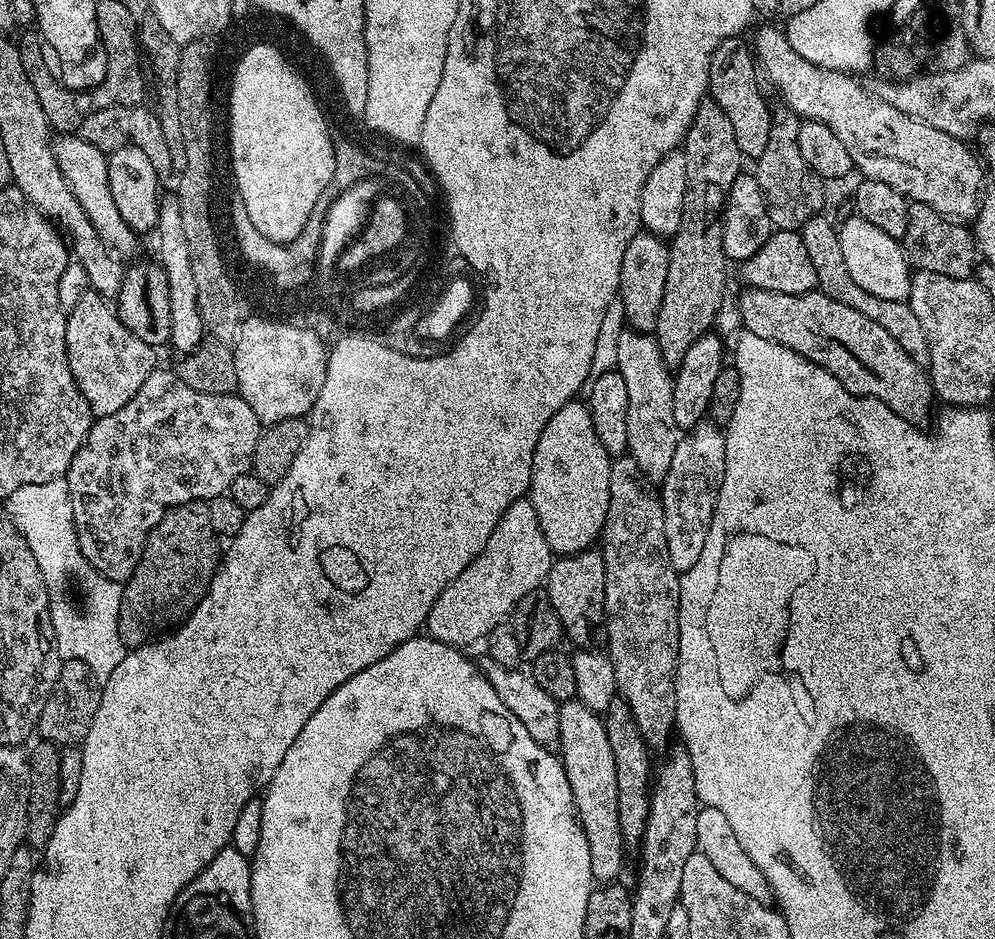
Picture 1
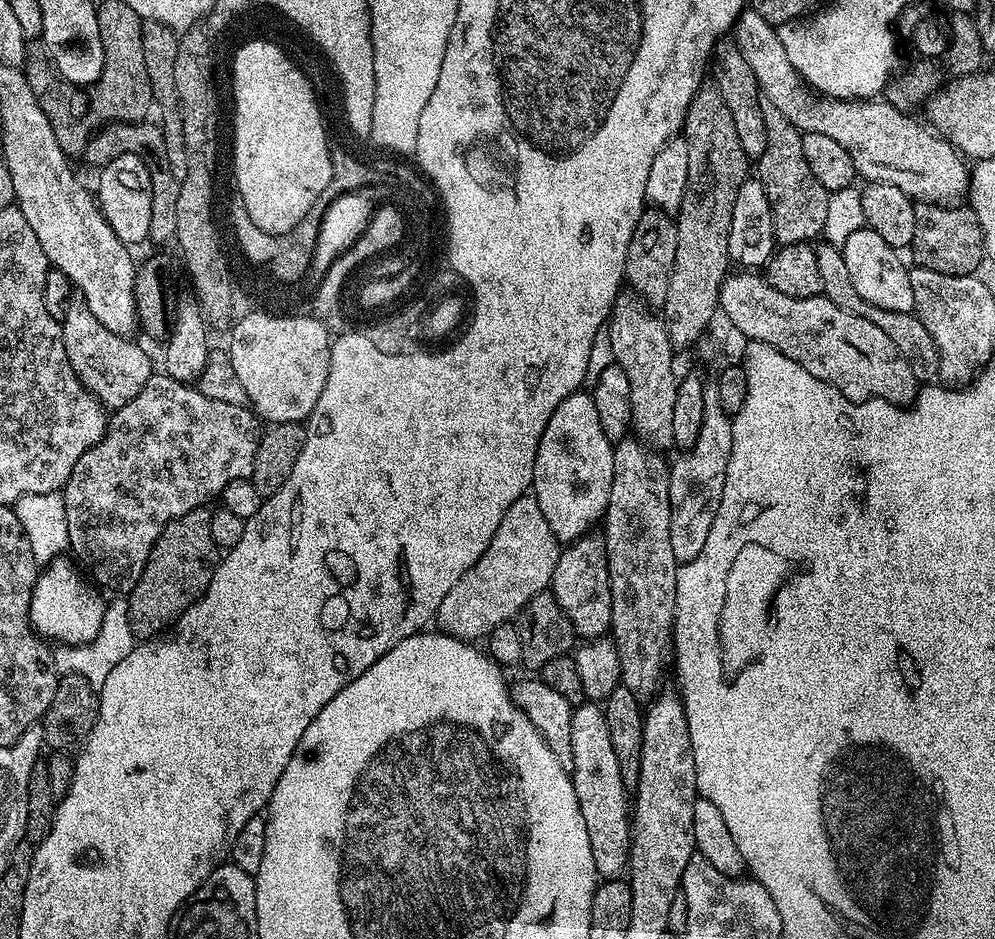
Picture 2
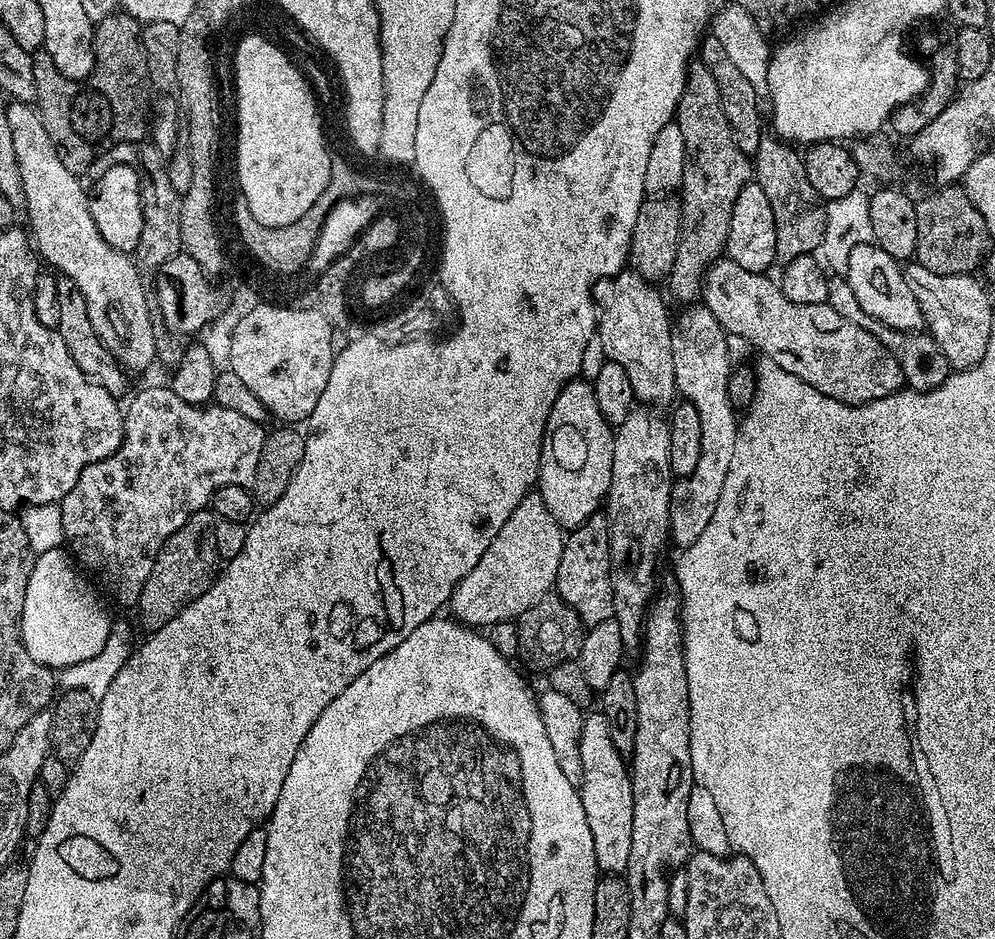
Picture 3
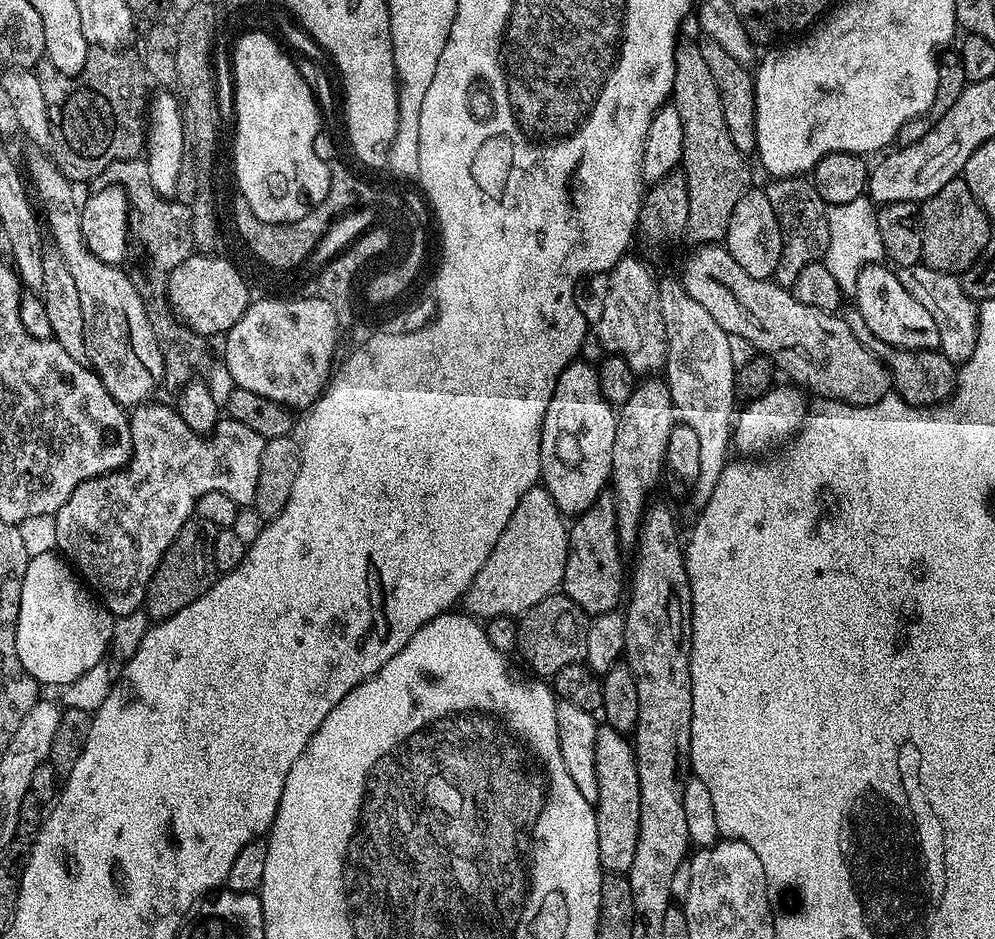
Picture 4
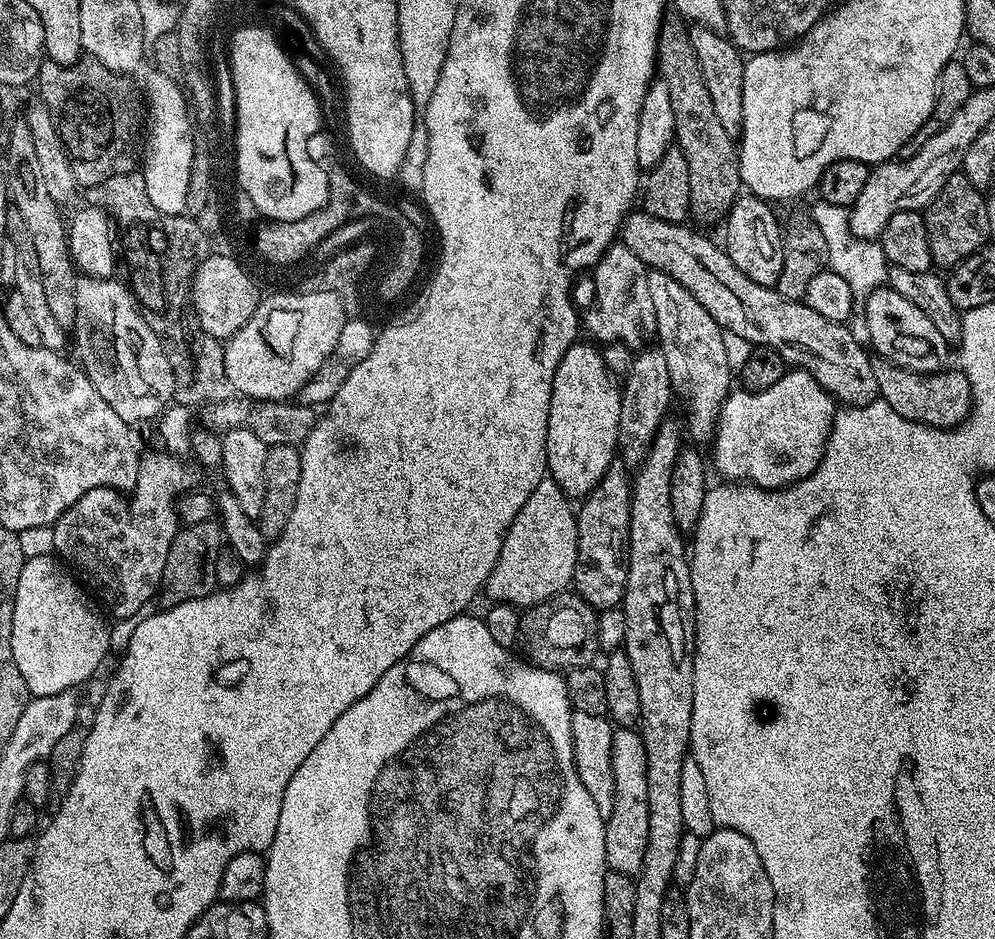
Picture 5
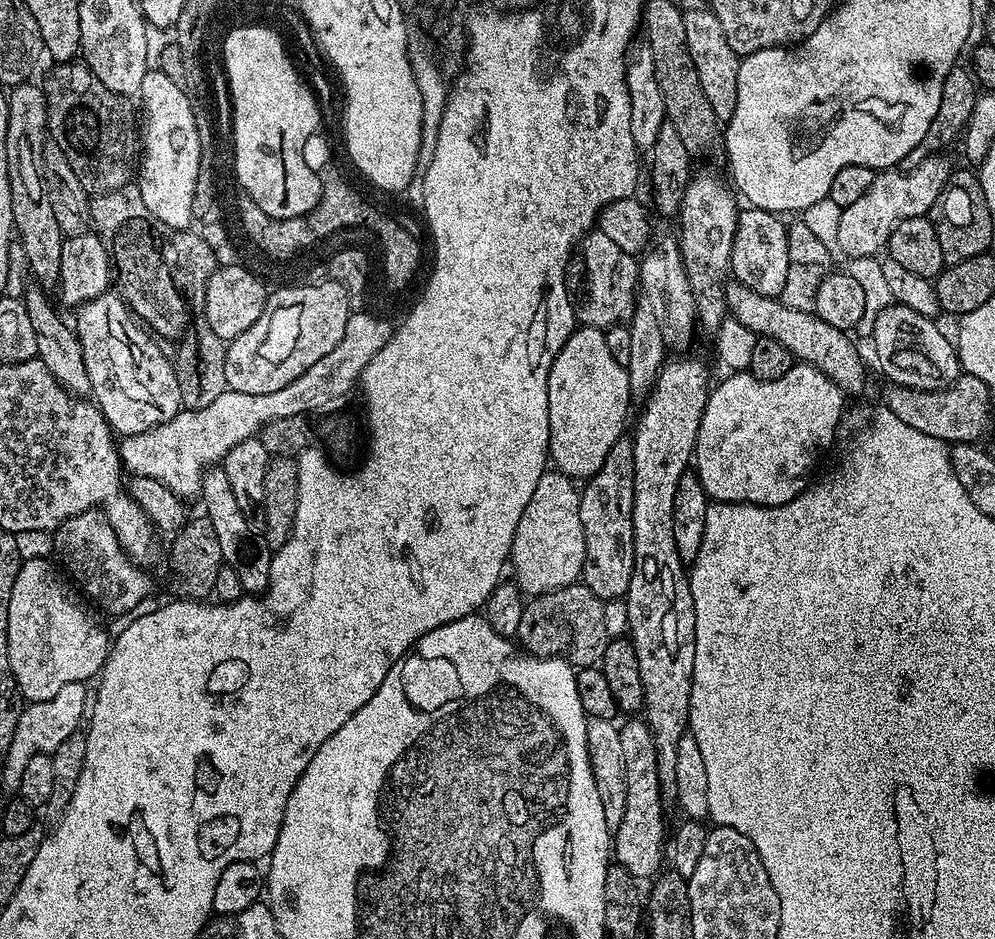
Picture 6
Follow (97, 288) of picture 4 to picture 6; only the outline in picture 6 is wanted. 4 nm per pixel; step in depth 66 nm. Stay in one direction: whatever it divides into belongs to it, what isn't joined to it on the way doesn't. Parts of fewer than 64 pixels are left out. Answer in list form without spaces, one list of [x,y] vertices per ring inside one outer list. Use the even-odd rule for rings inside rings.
[[[112,290],[103,292],[101,296],[79,305],[77,312],[80,313],[76,316],[74,331],[82,346],[82,358],[86,362],[86,374],[90,378],[90,392],[91,395],[96,395],[95,403],[113,433],[121,437],[133,436],[170,422],[170,418],[182,411],[180,387],[171,359],[166,355],[165,349],[163,352],[159,348],[161,345],[141,327],[119,294]]]

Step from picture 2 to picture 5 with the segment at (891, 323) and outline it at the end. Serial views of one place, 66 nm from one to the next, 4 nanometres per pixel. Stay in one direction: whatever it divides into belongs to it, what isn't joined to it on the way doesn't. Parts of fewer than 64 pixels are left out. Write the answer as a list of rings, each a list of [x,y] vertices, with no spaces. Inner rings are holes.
[[[873,359],[874,378],[878,382],[879,399],[885,400],[902,418],[924,424],[928,428],[954,428],[964,423],[972,410],[972,387],[967,374],[962,370],[948,372],[941,370],[935,374],[911,372],[897,368],[889,360]]]

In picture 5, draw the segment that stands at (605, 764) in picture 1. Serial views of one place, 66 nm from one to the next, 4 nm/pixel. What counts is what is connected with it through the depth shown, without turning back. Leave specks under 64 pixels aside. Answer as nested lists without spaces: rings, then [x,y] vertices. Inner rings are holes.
[[[617,727],[612,733],[612,765],[614,766],[614,810],[604,822],[606,834],[605,865],[611,871],[635,877],[640,871],[646,844],[650,838],[650,806],[646,776],[646,746],[635,727]]]

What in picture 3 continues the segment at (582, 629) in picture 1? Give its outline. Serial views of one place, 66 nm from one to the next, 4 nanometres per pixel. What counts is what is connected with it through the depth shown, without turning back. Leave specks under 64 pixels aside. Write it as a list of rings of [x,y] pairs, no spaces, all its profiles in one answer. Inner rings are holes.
[[[603,511],[595,512],[582,526],[565,535],[562,562],[554,585],[555,595],[576,611],[585,626],[606,622],[614,616],[614,590],[610,578],[610,526]]]

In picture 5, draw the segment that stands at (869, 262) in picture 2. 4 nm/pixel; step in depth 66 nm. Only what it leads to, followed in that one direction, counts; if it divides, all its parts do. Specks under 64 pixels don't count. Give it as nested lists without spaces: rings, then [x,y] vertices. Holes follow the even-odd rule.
[[[885,286],[874,289],[868,299],[863,301],[862,308],[864,308],[864,324],[868,327],[868,340],[872,343],[871,351],[879,359],[889,360],[897,368],[921,374],[935,374],[945,367],[944,359],[948,356],[949,341],[942,334],[938,334],[938,326],[934,326],[934,322],[930,322],[926,313],[918,306],[914,306],[914,302],[910,302],[910,298]]]

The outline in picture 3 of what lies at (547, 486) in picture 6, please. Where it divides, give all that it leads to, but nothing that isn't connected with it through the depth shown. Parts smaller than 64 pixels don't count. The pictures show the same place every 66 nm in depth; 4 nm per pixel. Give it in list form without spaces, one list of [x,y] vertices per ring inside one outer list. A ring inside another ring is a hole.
[[[529,491],[528,495],[522,498],[522,502],[514,506],[510,518],[506,518],[506,523],[502,525],[502,530],[494,534],[494,542],[490,542],[490,546],[486,546],[486,554],[478,558],[478,566],[474,566],[474,570],[470,570],[470,574],[466,574],[462,582],[458,582],[450,601],[450,609],[452,608],[453,612],[451,615],[459,623],[477,630],[487,630],[498,622],[519,618],[523,612],[530,610],[530,606],[534,606],[534,602],[553,591],[558,562],[562,562],[565,535],[565,529],[561,528],[554,514],[546,510],[546,502],[542,502],[539,491]]]

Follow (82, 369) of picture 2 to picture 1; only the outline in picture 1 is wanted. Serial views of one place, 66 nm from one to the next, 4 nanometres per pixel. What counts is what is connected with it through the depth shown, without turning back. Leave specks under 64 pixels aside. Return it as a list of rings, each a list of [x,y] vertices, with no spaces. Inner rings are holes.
[[[84,292],[67,317],[66,350],[78,390],[86,398],[93,417],[118,414],[118,410],[142,390],[142,382],[156,371],[157,349],[142,342],[138,334],[130,334],[116,315],[115,307],[98,292]]]

